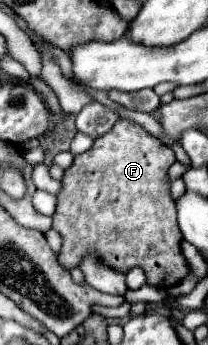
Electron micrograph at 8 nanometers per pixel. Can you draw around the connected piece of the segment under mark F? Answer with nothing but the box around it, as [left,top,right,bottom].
[52,119,190,289]

